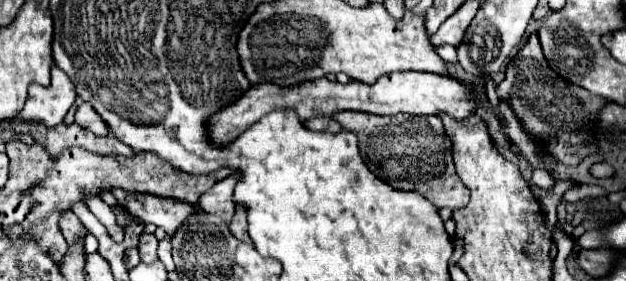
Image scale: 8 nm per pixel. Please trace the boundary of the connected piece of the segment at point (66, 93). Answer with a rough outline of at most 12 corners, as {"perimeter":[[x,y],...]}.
{"perimeter":[[52,66],[50,86],[32,84],[24,120],[58,126],[78,94]]}

